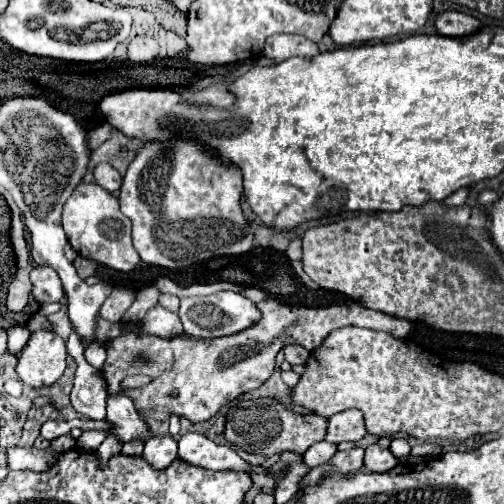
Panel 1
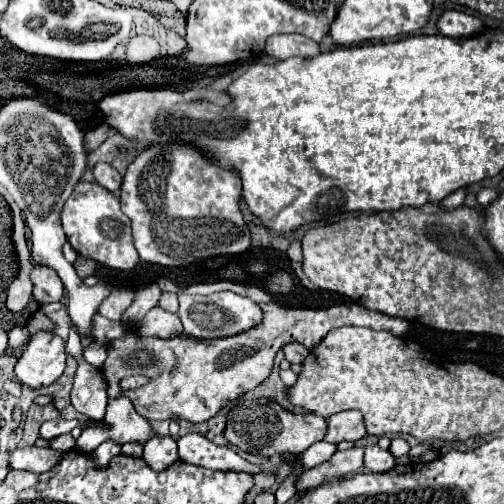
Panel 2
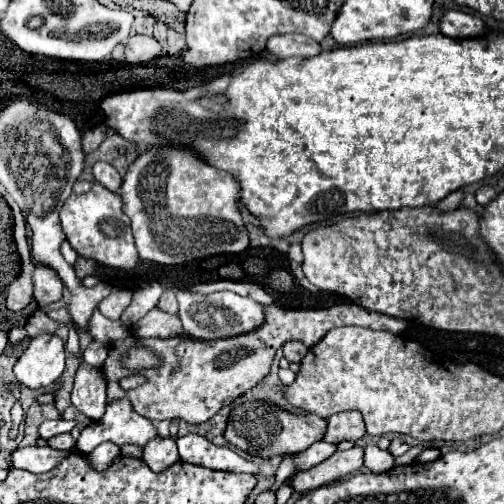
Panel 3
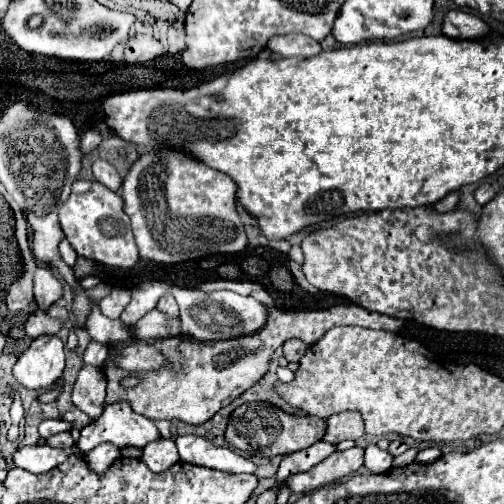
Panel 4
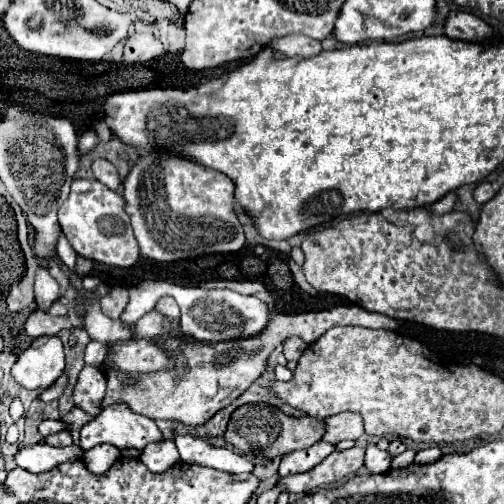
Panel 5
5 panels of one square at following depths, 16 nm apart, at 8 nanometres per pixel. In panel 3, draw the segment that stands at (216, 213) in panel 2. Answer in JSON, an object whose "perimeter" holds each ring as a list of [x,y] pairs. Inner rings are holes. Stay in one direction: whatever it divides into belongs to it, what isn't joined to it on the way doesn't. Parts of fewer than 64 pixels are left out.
{"perimeter":[[[154,148],[136,158],[122,182],[124,214],[132,220],[134,240],[142,260],[176,266],[214,254],[238,254],[248,248],[248,232],[238,212],[238,184],[226,172],[202,164],[202,160],[184,148]]]}

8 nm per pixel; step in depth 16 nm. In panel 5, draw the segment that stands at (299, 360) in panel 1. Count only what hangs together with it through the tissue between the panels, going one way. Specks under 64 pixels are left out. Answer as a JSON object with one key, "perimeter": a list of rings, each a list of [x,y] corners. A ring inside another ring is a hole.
{"perimeter":[[[292,336],[290,340],[284,340],[284,356],[286,356],[286,360],[296,362],[300,358],[300,354],[304,352],[304,348],[306,348],[306,342],[302,338],[298,338],[298,336]]]}

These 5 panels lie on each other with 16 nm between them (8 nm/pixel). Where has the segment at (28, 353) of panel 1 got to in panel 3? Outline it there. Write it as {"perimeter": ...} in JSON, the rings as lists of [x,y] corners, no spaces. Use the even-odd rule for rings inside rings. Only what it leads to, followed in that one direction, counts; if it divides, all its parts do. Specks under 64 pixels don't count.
{"perimeter":[[[56,334],[32,338],[14,366],[16,380],[26,388],[46,388],[64,372],[64,342]]]}

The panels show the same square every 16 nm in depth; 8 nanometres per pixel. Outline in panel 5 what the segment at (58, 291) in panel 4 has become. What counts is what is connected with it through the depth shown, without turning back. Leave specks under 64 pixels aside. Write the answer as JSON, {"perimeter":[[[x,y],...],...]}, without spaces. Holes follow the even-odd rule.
{"perimeter":[[[40,268],[36,274],[36,284],[34,284],[34,292],[36,292],[36,304],[38,310],[48,312],[48,308],[59,298],[60,285],[50,274],[46,268]]]}

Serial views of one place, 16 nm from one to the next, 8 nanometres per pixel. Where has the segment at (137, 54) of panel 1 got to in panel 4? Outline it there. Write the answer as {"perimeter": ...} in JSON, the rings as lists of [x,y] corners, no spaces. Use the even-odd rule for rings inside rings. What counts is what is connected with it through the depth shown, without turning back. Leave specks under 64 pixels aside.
{"perimeter":[[[134,34],[124,46],[124,60],[128,64],[142,64],[164,54],[160,40],[152,34]]]}

